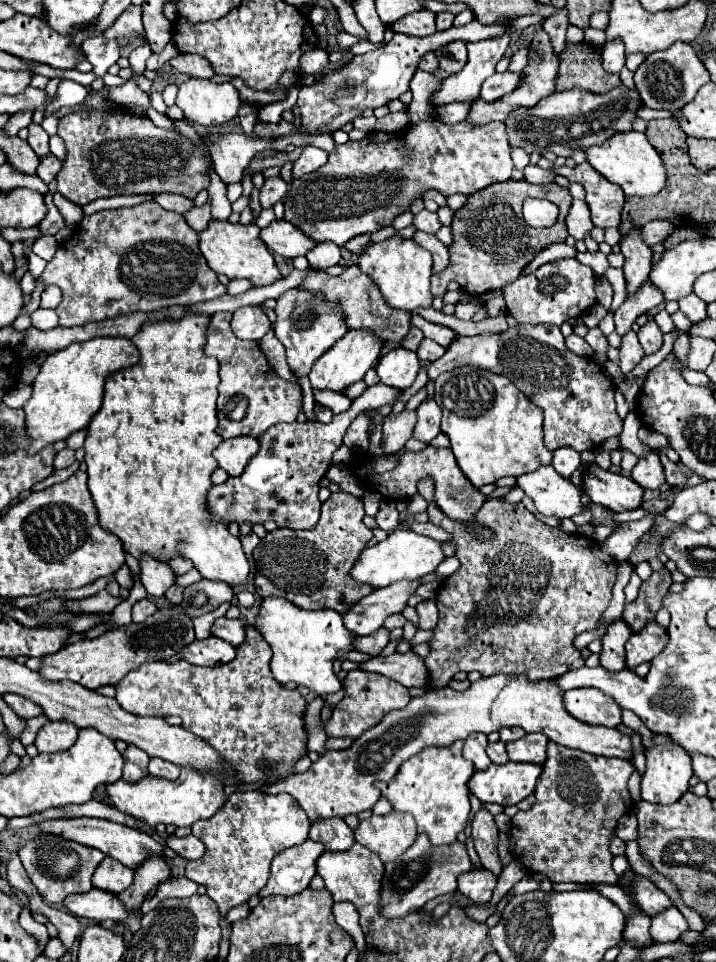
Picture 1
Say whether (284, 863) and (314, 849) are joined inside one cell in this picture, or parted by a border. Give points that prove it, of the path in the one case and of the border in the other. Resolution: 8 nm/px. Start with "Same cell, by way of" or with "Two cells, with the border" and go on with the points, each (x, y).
Same cell, by way of (298, 858)

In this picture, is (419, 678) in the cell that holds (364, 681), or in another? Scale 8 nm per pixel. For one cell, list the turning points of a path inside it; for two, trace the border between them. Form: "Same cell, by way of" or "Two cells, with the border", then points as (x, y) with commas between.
Two cells, with the border (348, 673), (353, 670), (374, 672), (375, 674), (395, 680), (395, 682), (409, 689)

